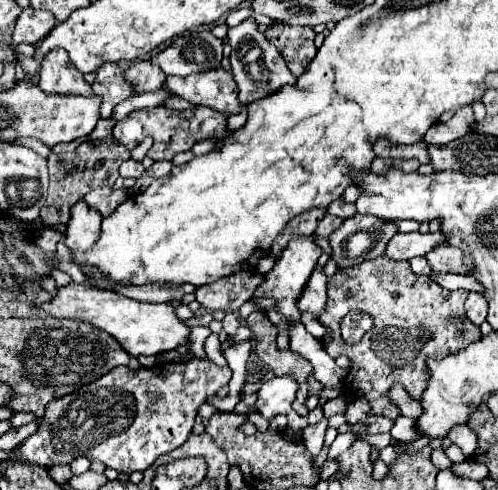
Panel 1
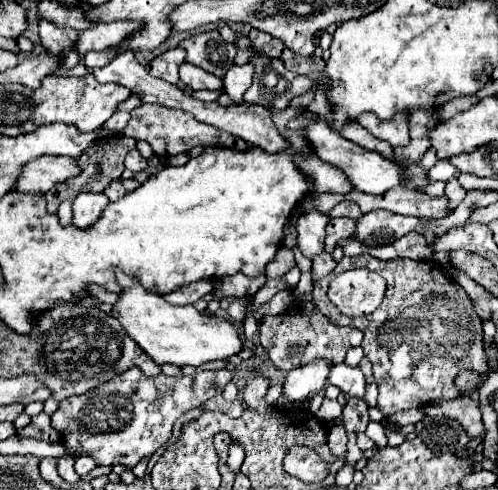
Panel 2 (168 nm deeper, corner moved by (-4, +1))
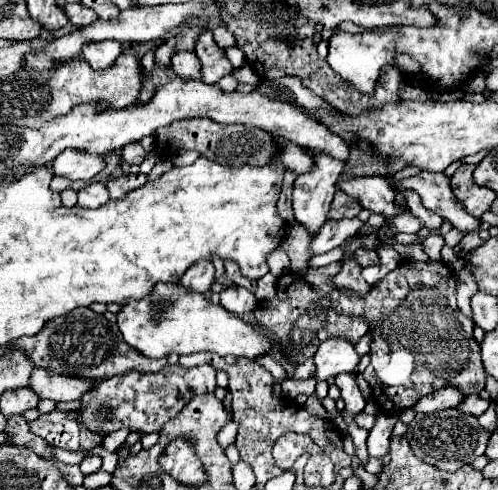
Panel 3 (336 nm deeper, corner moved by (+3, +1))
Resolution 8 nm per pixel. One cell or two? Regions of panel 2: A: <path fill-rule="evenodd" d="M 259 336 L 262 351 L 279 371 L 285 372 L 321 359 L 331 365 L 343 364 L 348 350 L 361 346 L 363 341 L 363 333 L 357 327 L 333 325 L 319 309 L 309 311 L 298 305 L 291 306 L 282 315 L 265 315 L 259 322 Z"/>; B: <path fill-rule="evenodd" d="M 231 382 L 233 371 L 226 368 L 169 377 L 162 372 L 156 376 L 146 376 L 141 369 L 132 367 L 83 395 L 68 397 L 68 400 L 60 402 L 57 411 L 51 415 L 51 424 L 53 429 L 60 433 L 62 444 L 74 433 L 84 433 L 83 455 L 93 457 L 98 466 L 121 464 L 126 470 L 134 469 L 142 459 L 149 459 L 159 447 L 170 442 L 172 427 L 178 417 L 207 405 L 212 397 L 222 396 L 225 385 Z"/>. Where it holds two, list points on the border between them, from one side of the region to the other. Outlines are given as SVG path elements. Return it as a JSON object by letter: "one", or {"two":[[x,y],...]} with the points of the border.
{"A":"one","B":"one"}

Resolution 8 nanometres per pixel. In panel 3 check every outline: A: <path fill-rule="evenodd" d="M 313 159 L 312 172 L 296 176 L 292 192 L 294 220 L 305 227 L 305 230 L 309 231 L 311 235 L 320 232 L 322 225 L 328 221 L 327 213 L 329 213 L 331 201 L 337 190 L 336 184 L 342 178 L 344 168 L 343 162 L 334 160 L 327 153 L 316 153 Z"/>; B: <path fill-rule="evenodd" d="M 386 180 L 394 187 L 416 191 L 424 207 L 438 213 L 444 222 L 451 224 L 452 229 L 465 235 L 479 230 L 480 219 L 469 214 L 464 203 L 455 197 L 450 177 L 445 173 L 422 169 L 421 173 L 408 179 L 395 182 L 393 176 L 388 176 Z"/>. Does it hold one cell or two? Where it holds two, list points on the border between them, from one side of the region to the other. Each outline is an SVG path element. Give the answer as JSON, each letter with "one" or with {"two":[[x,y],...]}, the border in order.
{"A":"one","B":"one"}

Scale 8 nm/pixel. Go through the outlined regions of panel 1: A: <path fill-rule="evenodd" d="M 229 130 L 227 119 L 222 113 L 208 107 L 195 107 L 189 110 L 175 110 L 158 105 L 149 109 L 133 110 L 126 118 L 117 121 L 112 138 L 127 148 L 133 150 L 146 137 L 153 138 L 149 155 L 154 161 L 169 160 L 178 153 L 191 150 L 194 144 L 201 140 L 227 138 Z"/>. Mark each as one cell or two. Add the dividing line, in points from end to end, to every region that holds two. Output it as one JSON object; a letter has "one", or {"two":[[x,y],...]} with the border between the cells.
{"A":"one"}

